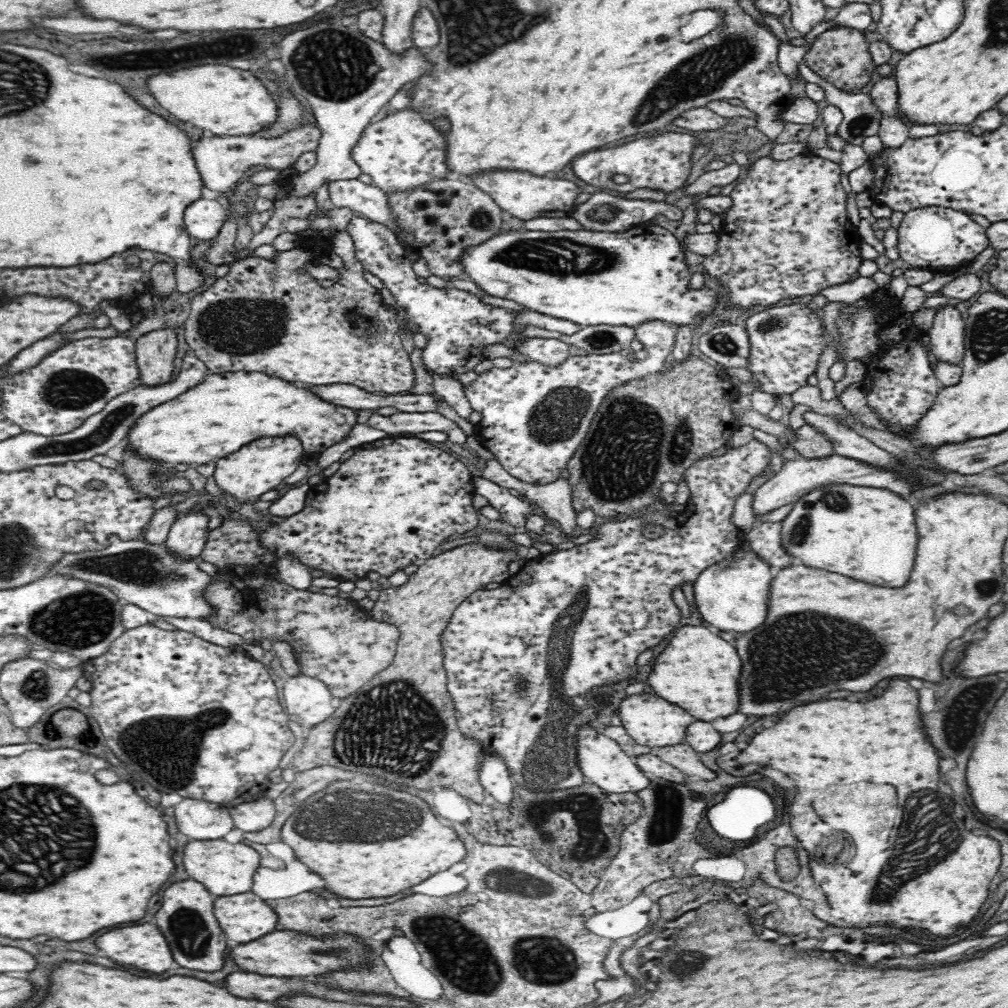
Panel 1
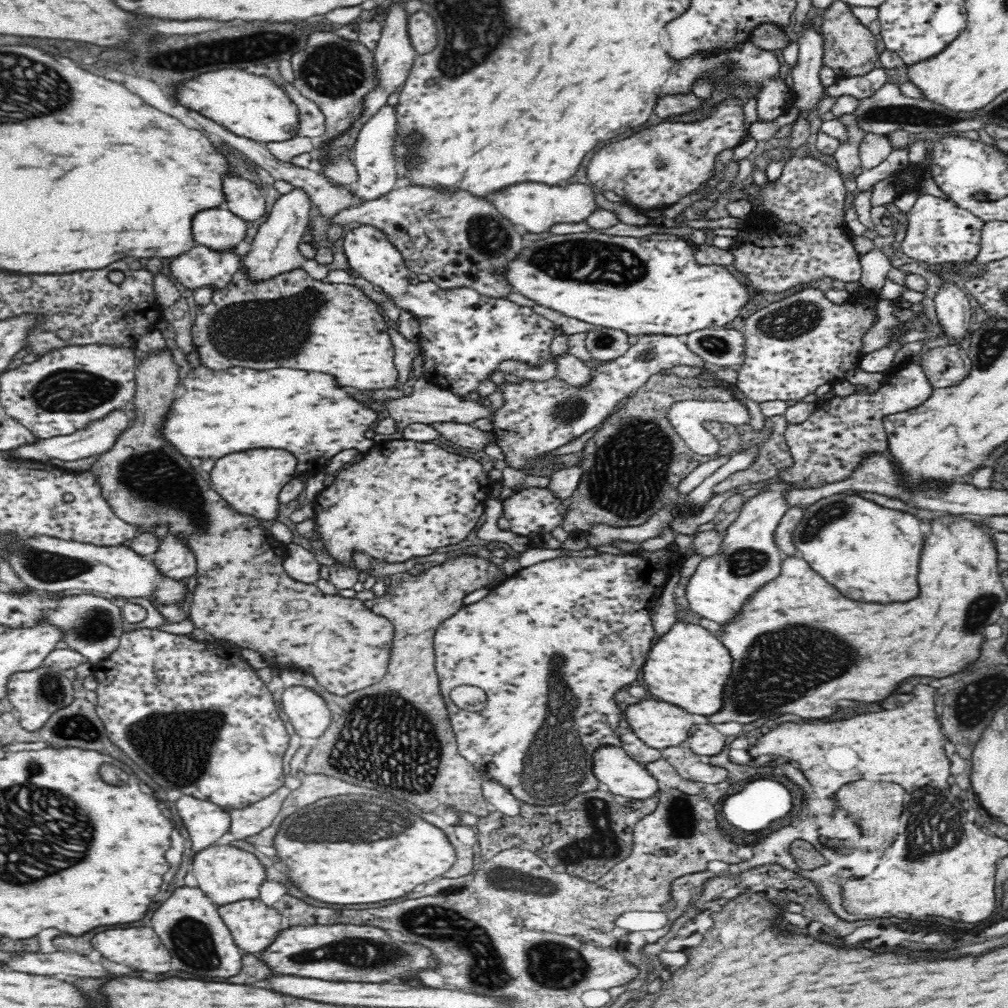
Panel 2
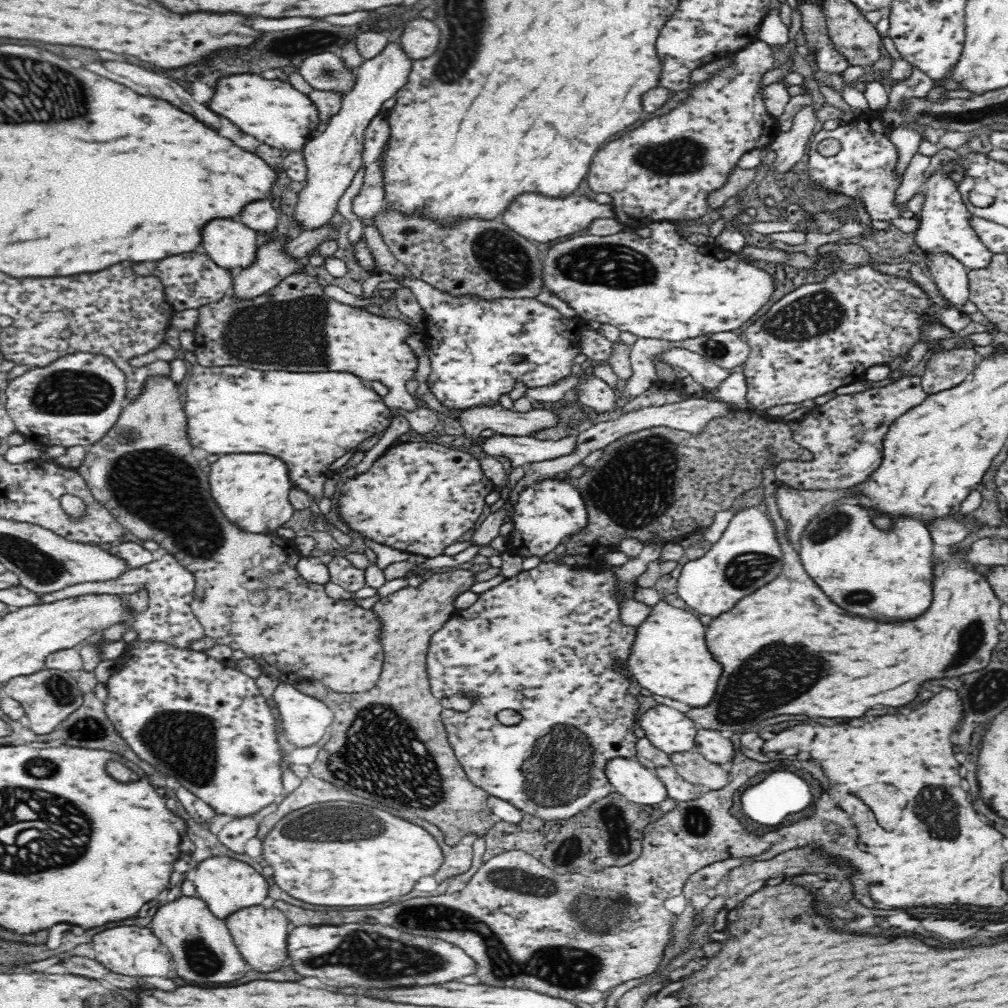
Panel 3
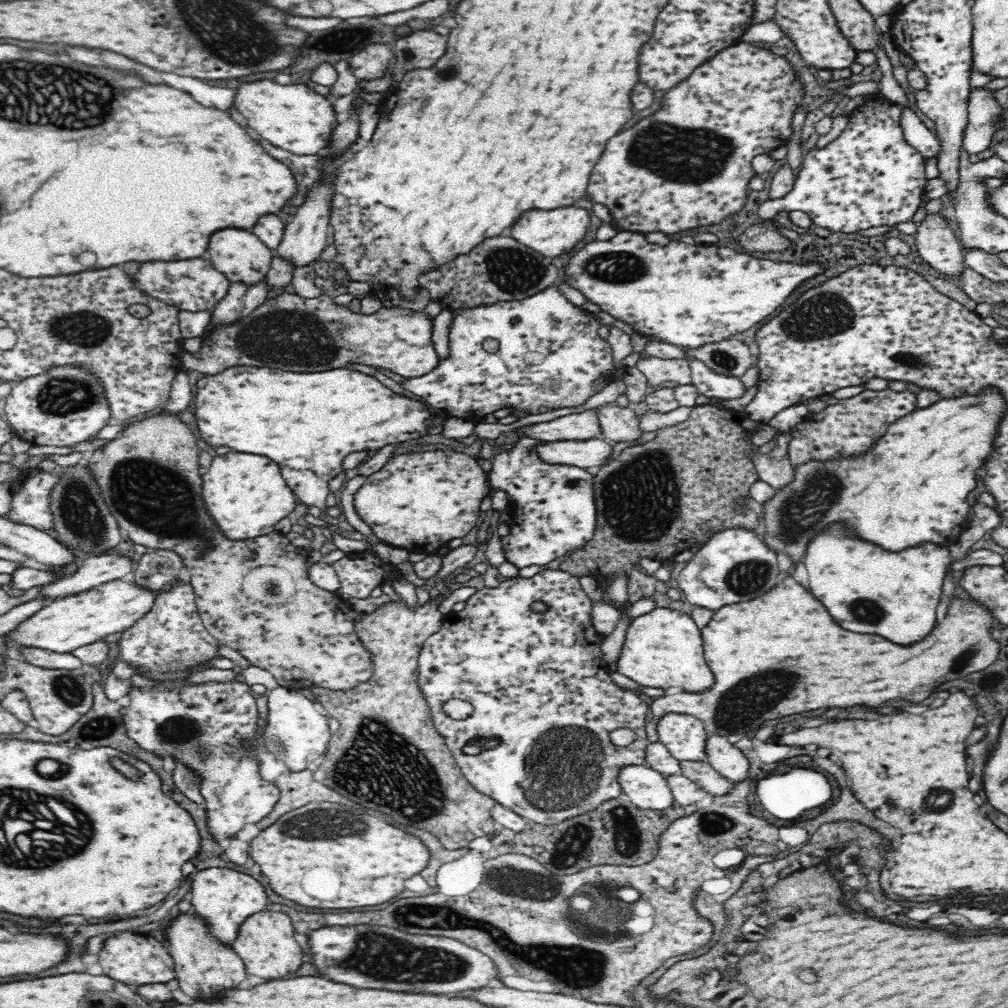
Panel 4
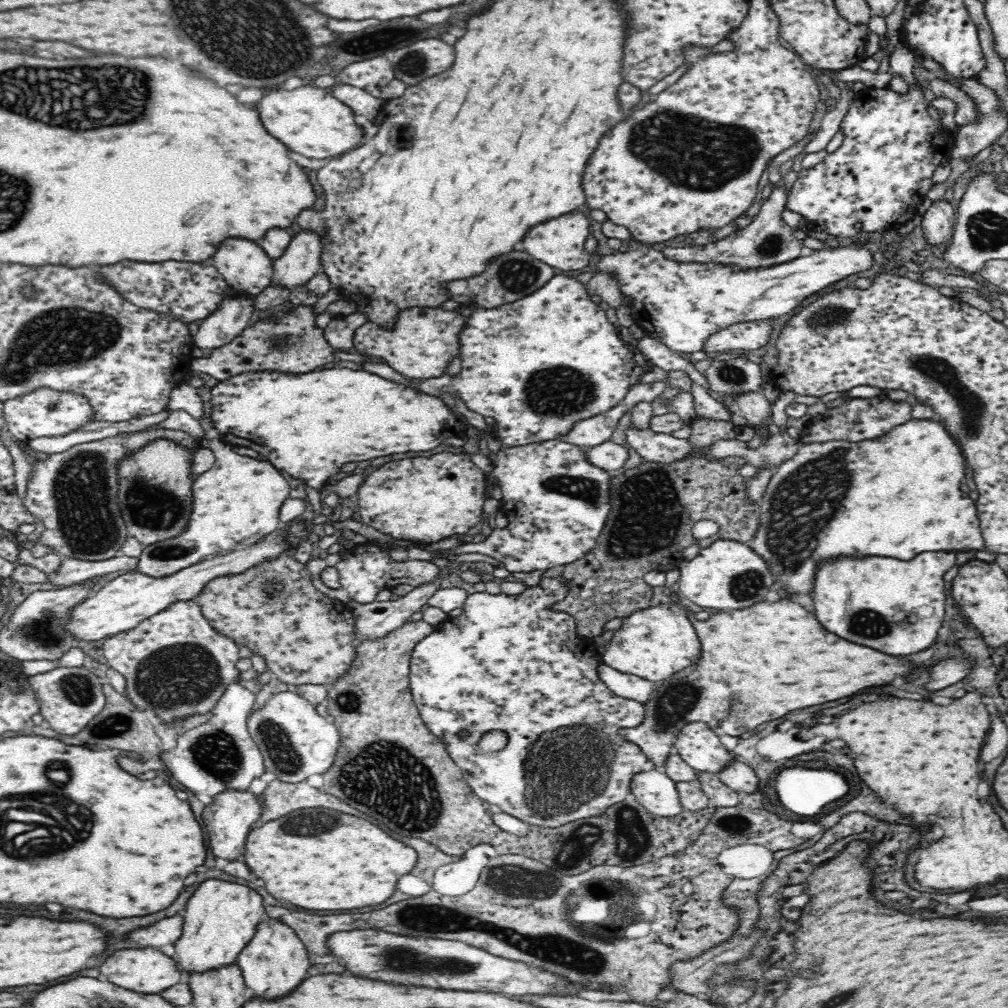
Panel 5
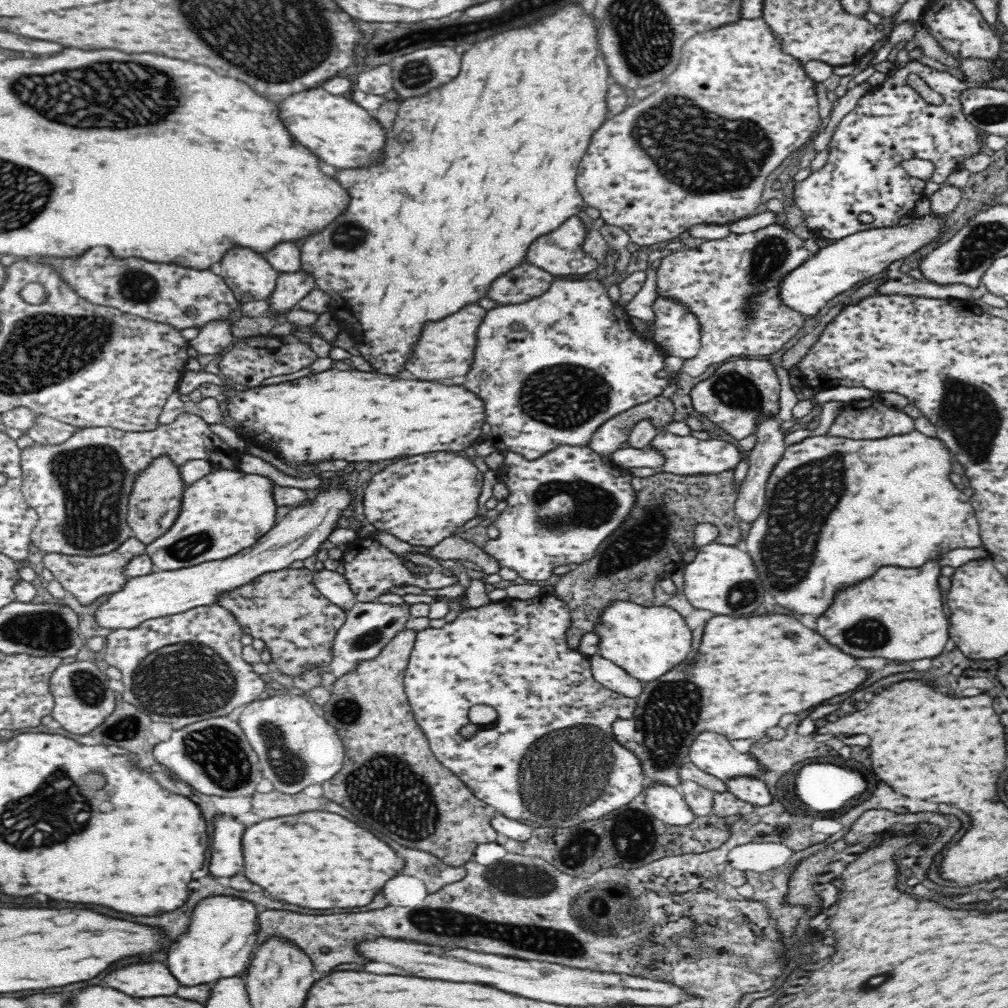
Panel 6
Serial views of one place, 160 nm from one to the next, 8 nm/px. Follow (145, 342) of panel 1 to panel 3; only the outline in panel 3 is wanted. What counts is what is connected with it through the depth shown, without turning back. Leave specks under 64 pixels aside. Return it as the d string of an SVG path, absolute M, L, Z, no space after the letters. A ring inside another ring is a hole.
M150 376L144 382L142 392L134 396L133 400L125 404L115 425L97 442L89 446L85 459L76 470L83 476L86 484L90 487L91 493L96 500L99 500L110 511L110 514L118 520L120 524L129 530L129 538L136 537L142 542L146 540L155 540L160 543L162 548L173 554L180 564L184 564L187 569L194 575L195 591L191 604L192 613L202 625L205 635L211 638L216 644L227 644L237 655L245 655L256 661L262 669L262 674L274 675L280 681L288 684L295 684L303 679L314 678L321 684L329 687L337 693L359 693L366 692L374 688L378 678L383 670L384 651L382 648L382 621L374 610L366 610L354 601L354 598L347 600L334 600L328 597L321 584L311 583L304 580L295 569L296 562L300 560L300 551L294 540L279 537L275 532L273 534L262 533L254 534L242 530L237 524L228 520L223 515L222 509L212 496L209 475L202 472L205 470L194 456L192 456L192 446L186 438L186 413L183 409L183 402L176 384L168 376Z

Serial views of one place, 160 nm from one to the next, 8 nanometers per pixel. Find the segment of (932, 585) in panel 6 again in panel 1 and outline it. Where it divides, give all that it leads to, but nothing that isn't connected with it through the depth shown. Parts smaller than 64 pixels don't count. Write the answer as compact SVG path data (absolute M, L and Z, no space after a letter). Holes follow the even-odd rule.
M828 484L814 488L792 504L792 509L781 523L780 543L784 551L807 567L836 572L886 588L898 588L910 578L918 542L914 509L906 498L888 488L851 484Z

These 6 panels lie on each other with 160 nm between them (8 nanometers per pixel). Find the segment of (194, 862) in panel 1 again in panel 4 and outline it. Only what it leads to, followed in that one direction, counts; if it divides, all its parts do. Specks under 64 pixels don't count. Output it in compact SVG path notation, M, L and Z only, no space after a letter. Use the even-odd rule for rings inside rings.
M208 867L200 870L192 880L193 910L204 920L207 920L211 933L224 944L232 944L238 926L246 916L266 910L269 907L268 895L259 880L254 879L248 872L241 872L229 867Z

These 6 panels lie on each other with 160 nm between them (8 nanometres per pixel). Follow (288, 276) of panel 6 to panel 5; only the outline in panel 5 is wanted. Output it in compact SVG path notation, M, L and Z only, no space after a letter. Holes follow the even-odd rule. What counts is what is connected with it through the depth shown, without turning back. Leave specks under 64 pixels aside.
M301 228L290 236L290 244L282 256L273 260L273 282L291 289L306 284L322 271L323 239L311 228Z

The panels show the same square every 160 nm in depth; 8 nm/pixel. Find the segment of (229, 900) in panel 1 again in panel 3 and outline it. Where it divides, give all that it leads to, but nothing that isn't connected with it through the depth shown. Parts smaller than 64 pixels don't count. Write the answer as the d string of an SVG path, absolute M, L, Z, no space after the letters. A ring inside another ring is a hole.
M258 904L232 912L230 916L226 916L225 923L247 963L254 970L272 972L280 968L282 962L288 959L288 953L286 953L286 938L289 935L288 928L286 928L287 920L287 916L276 907L266 908L263 904Z

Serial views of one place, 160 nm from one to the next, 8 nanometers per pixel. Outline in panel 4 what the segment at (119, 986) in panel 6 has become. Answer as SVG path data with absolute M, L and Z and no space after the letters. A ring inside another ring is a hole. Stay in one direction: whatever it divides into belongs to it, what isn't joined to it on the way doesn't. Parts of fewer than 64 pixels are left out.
M120 932L110 936L102 950L100 950L100 966L104 968L104 974L120 980L124 984L156 984L174 980L174 960L168 952L163 941L149 934L132 934L132 932Z

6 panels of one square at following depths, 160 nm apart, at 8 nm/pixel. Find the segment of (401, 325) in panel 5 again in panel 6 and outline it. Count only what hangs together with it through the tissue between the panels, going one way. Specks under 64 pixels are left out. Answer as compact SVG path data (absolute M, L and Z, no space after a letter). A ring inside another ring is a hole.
M473 303L472 306L466 306L460 312L454 312L442 320L426 322L420 332L418 344L414 346L414 354L404 368L412 372L418 380L444 380L444 378L464 376L474 360L476 330L484 316L486 316L486 309Z

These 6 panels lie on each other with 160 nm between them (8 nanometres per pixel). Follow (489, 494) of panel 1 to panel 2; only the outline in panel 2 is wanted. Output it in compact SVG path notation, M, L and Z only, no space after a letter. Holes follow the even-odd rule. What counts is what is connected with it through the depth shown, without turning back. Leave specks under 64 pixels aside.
M546 487L524 488L498 502L504 518L508 519L509 529L516 534L527 535L531 542L536 543L541 534L554 530L566 514L566 502L554 497Z

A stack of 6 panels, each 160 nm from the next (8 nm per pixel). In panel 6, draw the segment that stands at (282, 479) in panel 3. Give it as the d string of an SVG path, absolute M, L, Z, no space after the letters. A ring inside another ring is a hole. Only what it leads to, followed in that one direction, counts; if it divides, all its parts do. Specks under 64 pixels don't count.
M238 467L218 468L186 485L182 508L166 534L146 545L152 568L160 571L188 568L210 560L222 560L252 546L276 522L276 501L272 479L244 473Z

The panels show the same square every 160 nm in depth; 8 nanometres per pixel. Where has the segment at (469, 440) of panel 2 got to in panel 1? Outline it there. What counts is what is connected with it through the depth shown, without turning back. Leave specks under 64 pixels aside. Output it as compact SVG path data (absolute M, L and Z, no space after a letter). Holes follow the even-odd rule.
M398 412L390 416L373 413L367 424L394 437L407 432L422 433L440 430L440 432L448 434L450 442L461 446L464 446L466 438L468 438L468 435L456 423L444 418L438 412Z

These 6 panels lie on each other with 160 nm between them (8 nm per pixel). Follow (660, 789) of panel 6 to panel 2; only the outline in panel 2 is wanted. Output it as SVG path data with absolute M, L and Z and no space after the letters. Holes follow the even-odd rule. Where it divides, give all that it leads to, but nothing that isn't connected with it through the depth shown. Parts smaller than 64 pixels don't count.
M601 745L592 756L592 772L611 793L642 800L659 790L656 779L622 747Z

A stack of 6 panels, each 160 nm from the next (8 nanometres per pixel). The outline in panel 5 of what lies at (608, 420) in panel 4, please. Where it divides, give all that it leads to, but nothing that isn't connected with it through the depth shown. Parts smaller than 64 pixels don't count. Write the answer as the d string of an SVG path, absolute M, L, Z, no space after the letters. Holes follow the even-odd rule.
M631 422L624 433L622 444L634 448L638 456L645 460L670 464L688 454L694 454L692 445L686 439L675 438L650 428L636 428Z

